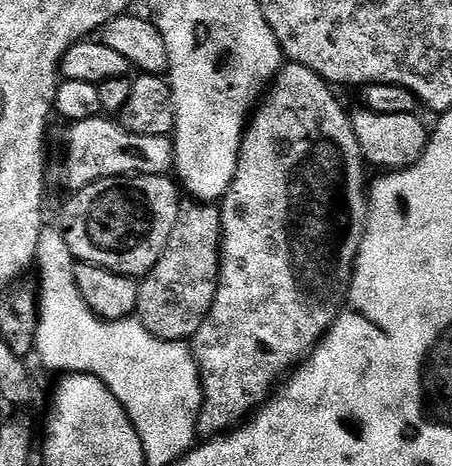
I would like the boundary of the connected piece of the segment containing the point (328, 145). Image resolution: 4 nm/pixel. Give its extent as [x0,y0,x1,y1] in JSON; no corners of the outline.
[191,62,369,437]

